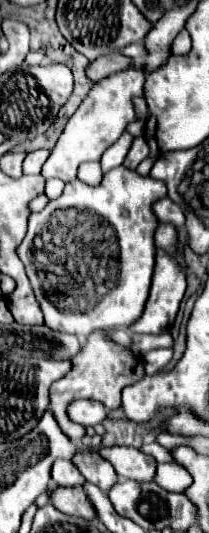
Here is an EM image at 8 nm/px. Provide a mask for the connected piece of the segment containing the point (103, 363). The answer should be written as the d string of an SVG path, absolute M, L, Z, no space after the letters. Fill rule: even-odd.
M97 330L97 332L93 332L87 338L87 344L73 358L73 370L63 380L57 380L51 386L51 404L49 404L49 408L53 410L53 414L55 414L61 430L71 440L81 440L85 436L85 428L79 426L79 424L73 424L69 420L69 414L67 414L69 404L73 400L79 400L79 398L101 398L101 402L109 410L117 410L121 406L121 390L127 384L135 384L143 376L145 376L143 360L141 358L135 358L129 352L129 348L115 344L109 338L109 330Z

